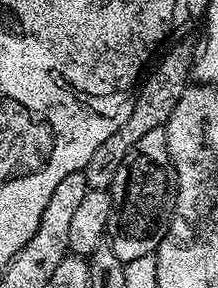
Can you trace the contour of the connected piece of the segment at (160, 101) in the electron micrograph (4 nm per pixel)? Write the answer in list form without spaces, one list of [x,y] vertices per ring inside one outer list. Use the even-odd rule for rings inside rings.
[[[183,39],[172,44],[158,58],[154,68],[142,78],[135,94],[133,111],[129,111],[129,119],[125,119],[125,123],[121,123],[121,127],[117,127],[117,131],[113,131],[113,135],[109,135],[109,139],[105,139],[101,147],[97,147],[97,151],[93,151],[93,159],[89,159],[89,163],[83,168],[82,172],[87,180],[88,189],[110,190],[113,179],[117,175],[117,167],[121,167],[121,159],[125,159],[129,147],[133,147],[133,143],[137,143],[141,135],[166,126],[167,121],[173,115],[173,107],[177,107],[181,95],[189,87],[189,82],[193,77],[197,49],[189,42],[190,40]]]

